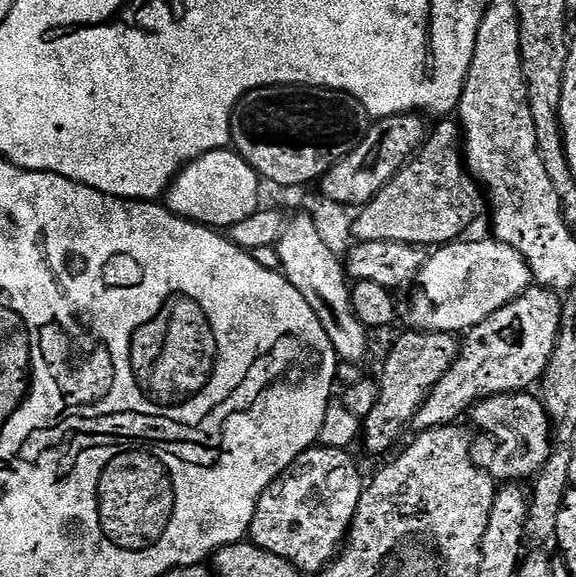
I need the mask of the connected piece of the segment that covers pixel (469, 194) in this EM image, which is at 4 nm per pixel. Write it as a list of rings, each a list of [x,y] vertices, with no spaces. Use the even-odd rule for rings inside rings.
[[[450,117],[439,123],[417,154],[353,216],[353,238],[357,242],[400,241],[437,249],[461,240],[473,225],[478,210],[483,210],[484,199],[466,169],[462,129]]]

